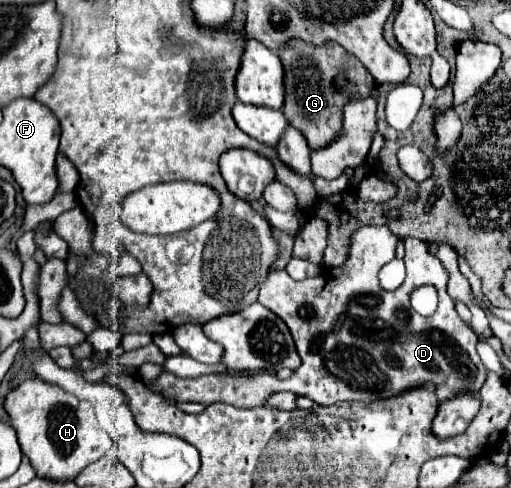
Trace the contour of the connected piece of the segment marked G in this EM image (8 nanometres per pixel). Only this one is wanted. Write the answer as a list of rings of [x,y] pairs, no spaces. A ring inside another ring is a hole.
[[[302,41],[288,43],[278,51],[284,65],[284,85],[286,85],[286,101],[282,113],[286,121],[296,127],[308,141],[310,151],[328,147],[342,131],[342,109],[352,99],[370,97],[374,89],[374,77],[354,59],[354,55],[346,53],[338,43],[326,43],[326,47],[314,47]],[[336,77],[346,77],[346,85],[338,87]]]

